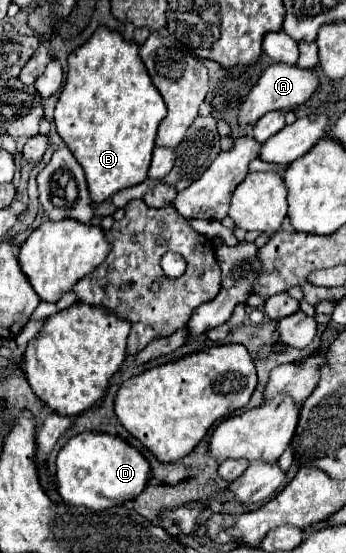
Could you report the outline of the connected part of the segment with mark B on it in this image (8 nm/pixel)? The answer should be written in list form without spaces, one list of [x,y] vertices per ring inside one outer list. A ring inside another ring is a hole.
[[[100,26],[86,44],[78,46],[68,56],[68,72],[66,84],[60,92],[54,124],[58,136],[72,150],[78,164],[84,168],[88,190],[94,202],[104,202],[112,194],[122,188],[130,188],[146,180],[146,172],[152,160],[154,138],[158,122],[166,116],[166,106],[156,86],[150,82],[146,74],[146,66],[142,66],[142,58],[138,58],[138,44],[134,40],[124,40],[124,36],[116,30]]]

